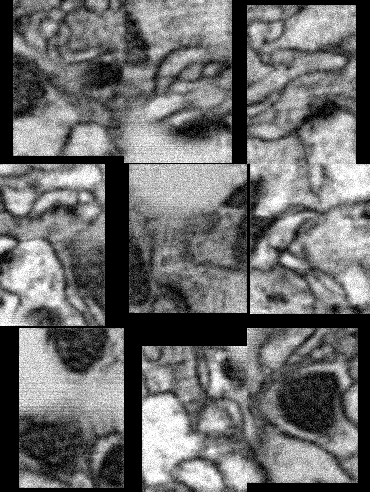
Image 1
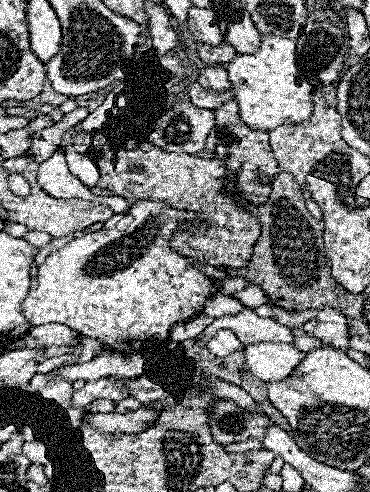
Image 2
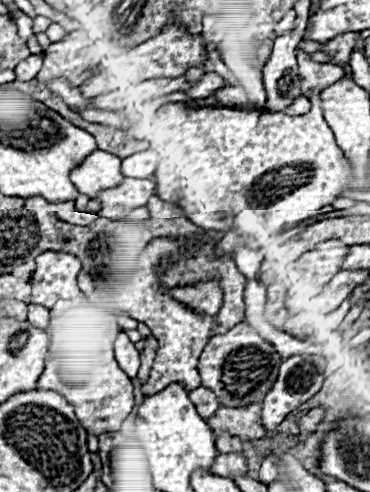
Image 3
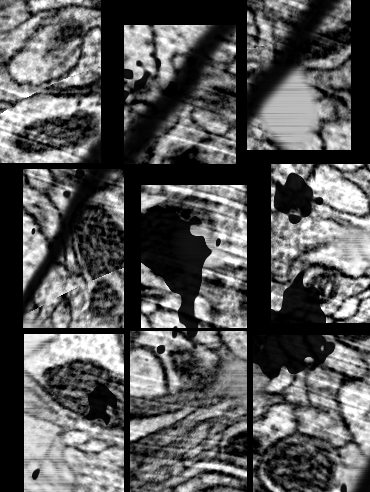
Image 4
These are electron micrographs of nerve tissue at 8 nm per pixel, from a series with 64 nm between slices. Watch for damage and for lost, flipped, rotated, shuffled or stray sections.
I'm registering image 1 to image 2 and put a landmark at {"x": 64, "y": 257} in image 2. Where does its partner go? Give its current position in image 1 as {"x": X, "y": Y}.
{"x": 298, "y": 188}

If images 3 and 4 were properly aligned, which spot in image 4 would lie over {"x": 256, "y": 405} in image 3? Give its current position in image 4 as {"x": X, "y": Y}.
{"x": 295, "y": 435}

